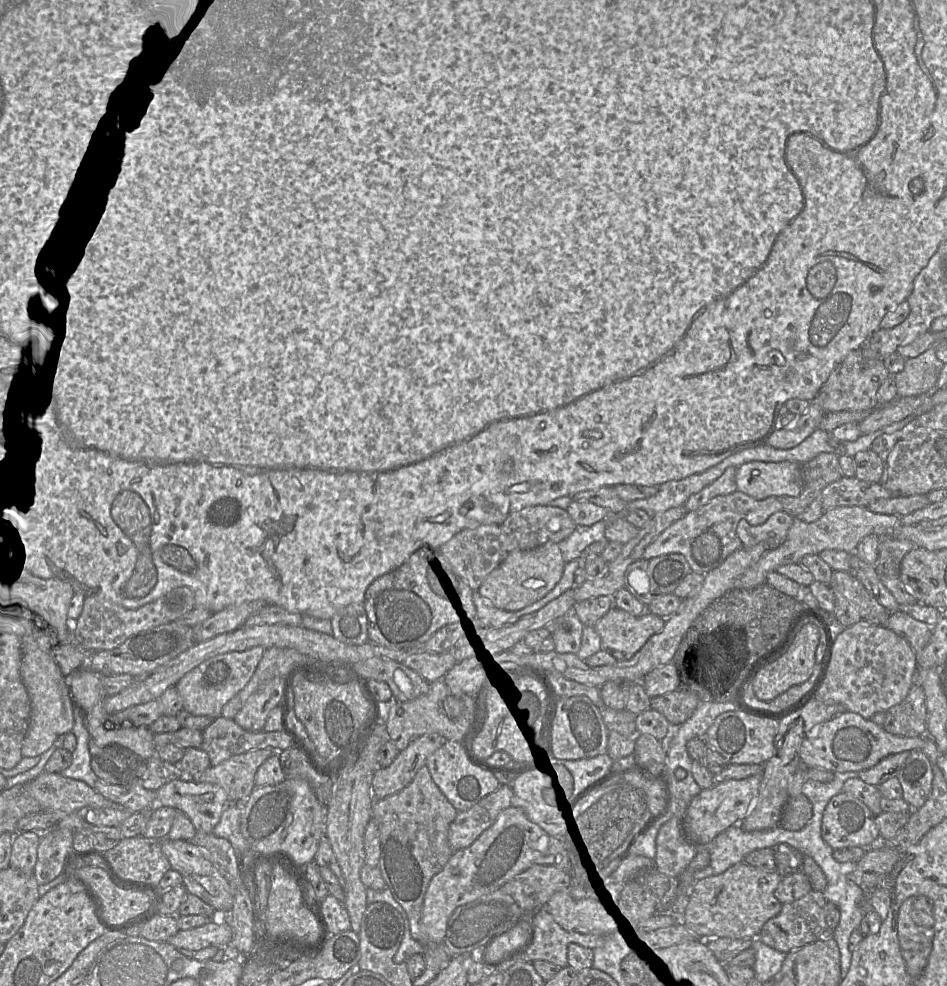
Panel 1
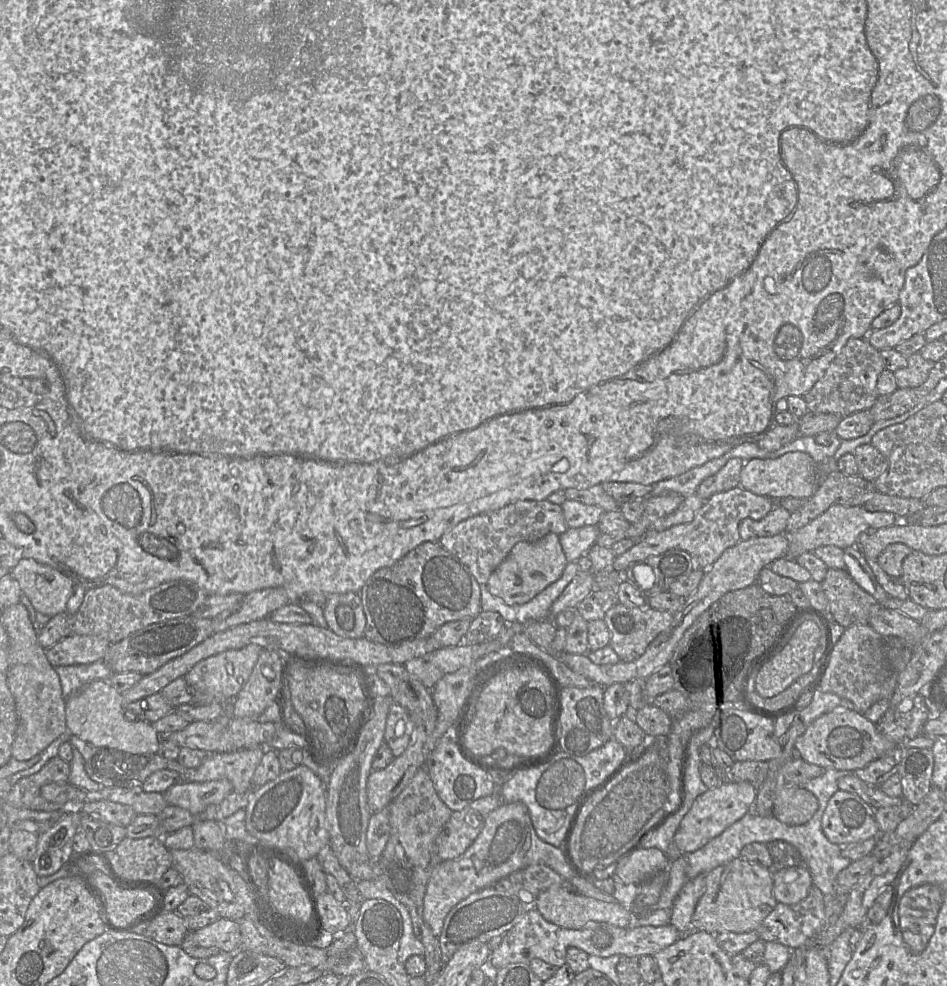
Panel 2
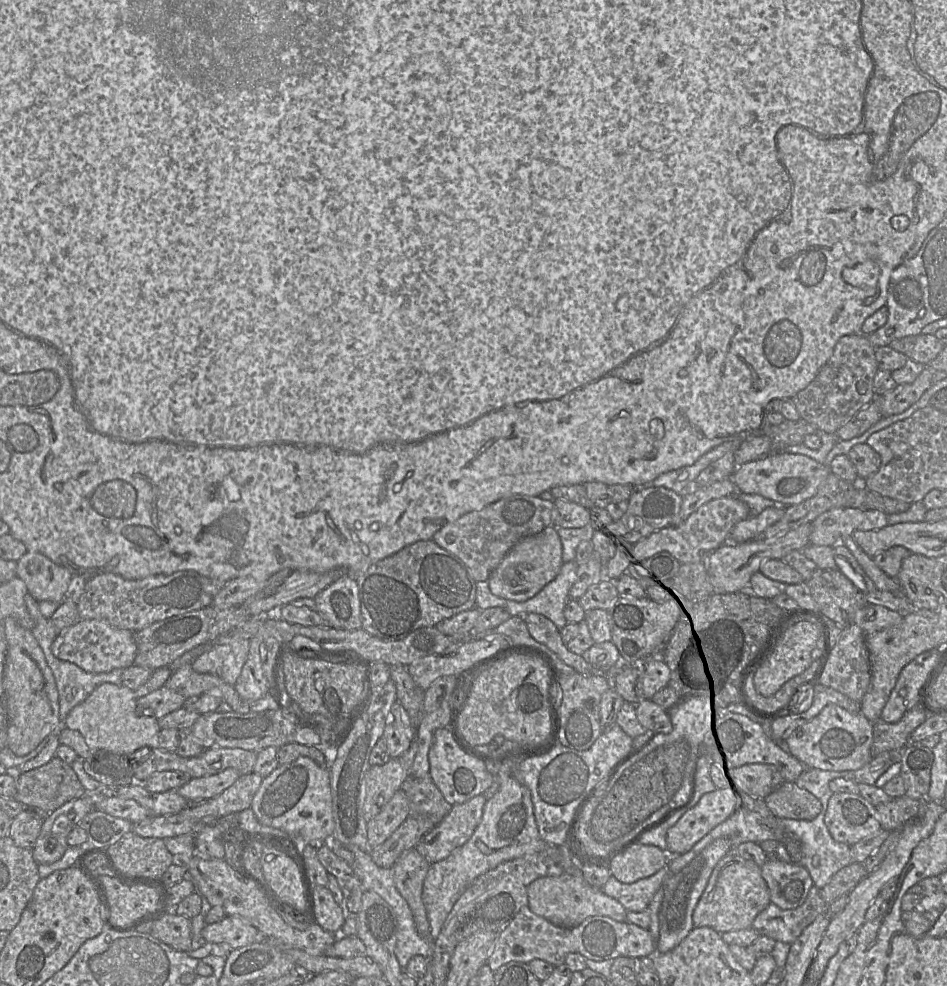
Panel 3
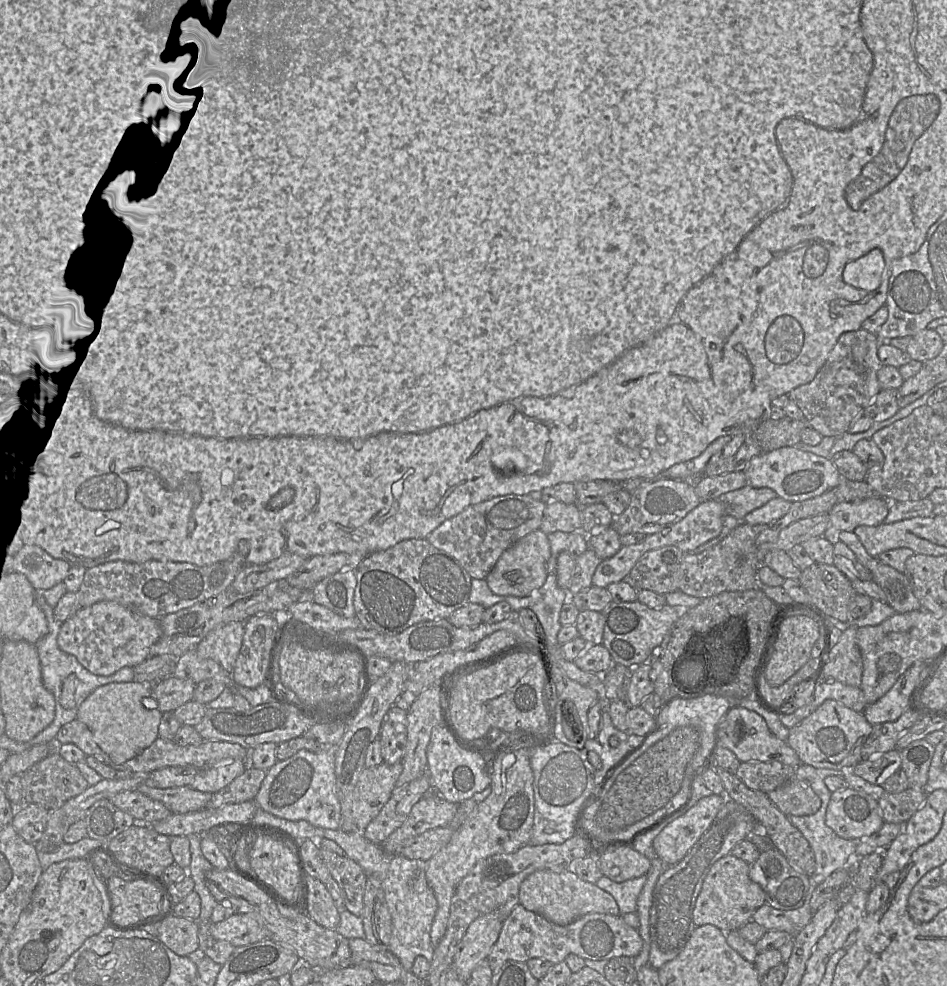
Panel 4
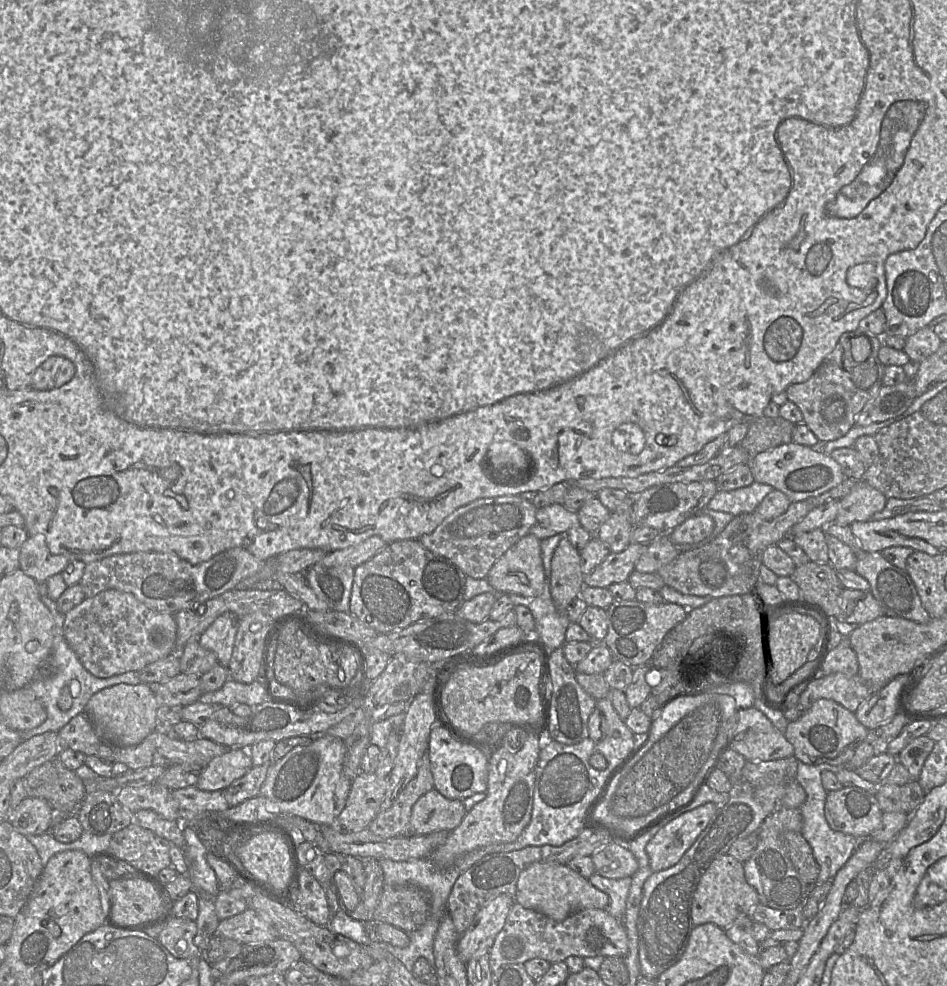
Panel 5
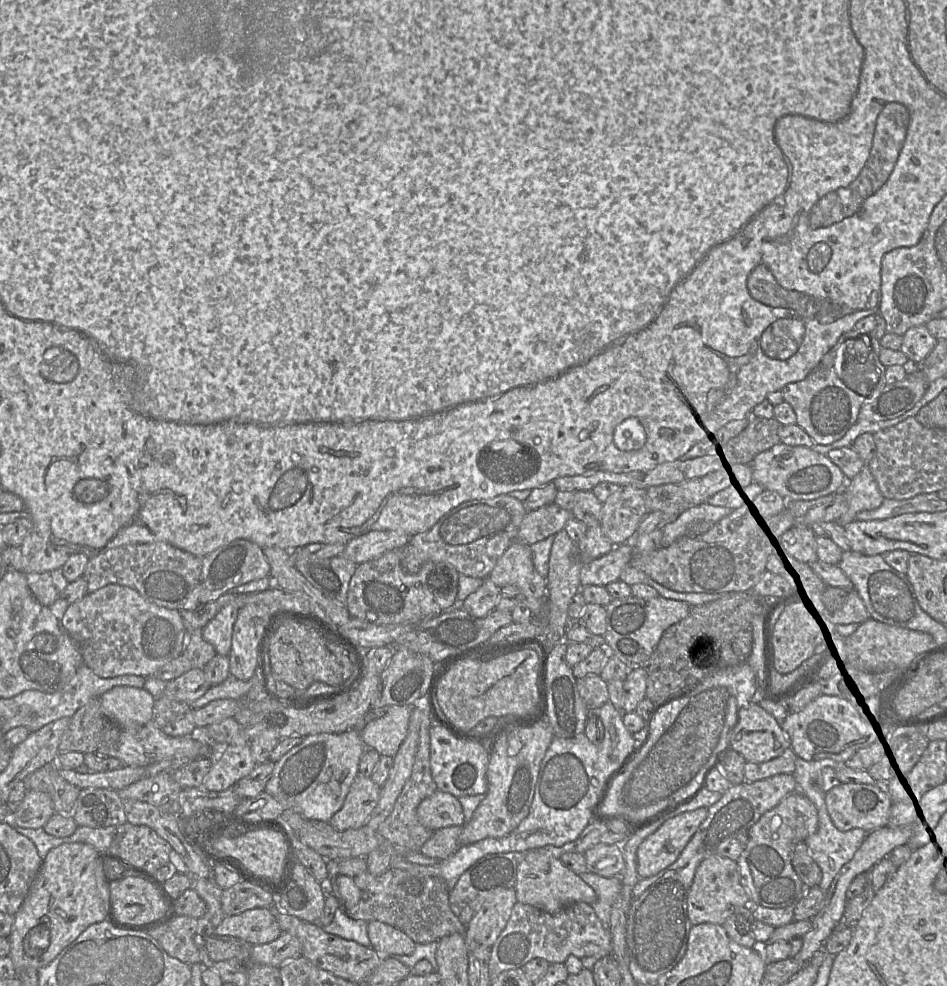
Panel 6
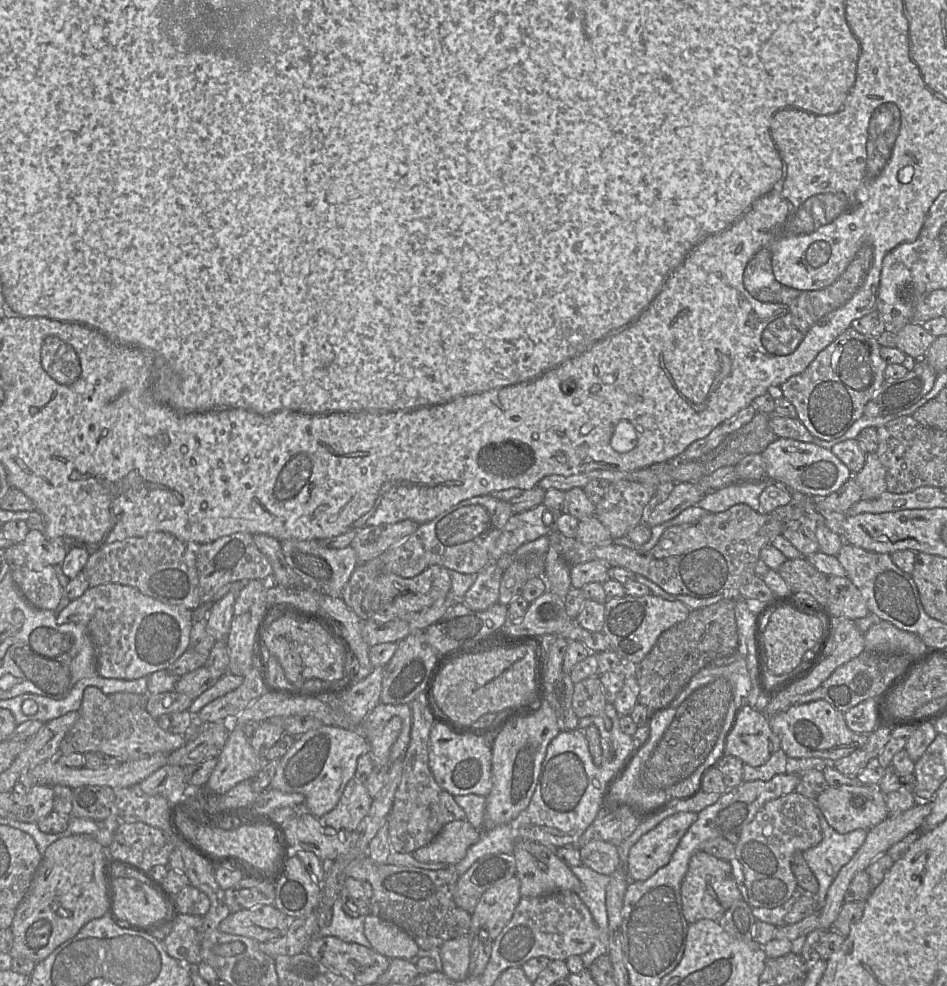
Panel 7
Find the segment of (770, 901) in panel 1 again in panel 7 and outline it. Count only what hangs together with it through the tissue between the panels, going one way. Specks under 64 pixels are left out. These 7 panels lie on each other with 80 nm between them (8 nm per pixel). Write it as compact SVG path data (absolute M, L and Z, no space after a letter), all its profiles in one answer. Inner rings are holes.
M703 851L696 852L690 858L687 873L681 884L682 909L689 924L702 919L718 921L735 902L741 899L742 895L729 861L718 859Z

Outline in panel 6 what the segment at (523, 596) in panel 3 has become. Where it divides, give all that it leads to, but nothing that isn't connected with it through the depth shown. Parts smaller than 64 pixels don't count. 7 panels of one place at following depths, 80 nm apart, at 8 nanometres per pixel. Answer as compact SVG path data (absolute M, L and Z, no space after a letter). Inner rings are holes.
M514 542L499 558L490 580L499 588L517 586L525 598L546 599L547 582L534 568L530 545Z

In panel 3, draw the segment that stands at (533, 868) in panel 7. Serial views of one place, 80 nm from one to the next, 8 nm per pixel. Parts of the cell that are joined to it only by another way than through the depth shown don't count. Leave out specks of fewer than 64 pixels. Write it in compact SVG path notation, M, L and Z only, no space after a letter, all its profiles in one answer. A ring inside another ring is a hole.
M563 873L560 876L545 876L534 880L527 888L528 907L536 915L562 928L573 928L593 916L607 916L625 922L627 910L601 889L588 884L582 875Z

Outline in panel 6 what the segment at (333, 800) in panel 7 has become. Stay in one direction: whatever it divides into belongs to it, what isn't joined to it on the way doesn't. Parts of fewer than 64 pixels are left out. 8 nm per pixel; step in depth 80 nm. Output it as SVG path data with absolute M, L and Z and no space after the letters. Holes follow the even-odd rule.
M350 729L340 733L311 734L294 746L275 762L265 790L268 794L288 805L289 810L298 811L306 820L329 822L342 807L350 786L358 775L359 762L367 747L358 730Z

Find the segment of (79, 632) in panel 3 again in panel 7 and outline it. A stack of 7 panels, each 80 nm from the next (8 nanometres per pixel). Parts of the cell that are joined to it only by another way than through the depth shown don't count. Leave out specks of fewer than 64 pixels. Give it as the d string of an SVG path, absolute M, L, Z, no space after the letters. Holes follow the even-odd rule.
M119 583L89 587L57 616L57 624L83 624L95 649L97 673L104 678L134 680L167 669L190 645L193 611L169 605Z

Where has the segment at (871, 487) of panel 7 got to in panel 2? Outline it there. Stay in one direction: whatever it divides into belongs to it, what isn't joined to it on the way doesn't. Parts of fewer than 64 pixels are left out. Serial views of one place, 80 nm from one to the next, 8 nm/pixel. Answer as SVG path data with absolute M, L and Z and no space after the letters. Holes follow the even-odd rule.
M832 505L806 526L787 534L789 546L785 558L796 560L805 552L813 552L821 546L836 546L845 549L855 546L859 535L868 529L886 528L897 523L899 518L890 512L869 512L862 506Z

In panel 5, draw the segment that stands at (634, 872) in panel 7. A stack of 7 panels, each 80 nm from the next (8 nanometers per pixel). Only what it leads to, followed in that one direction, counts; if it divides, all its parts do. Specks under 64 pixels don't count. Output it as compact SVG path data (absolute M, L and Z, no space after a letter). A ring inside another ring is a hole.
M708 802L663 823L645 847L652 871L665 870L678 863L716 811L717 805Z

